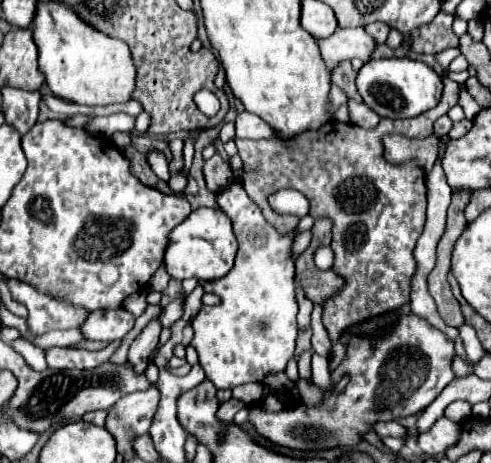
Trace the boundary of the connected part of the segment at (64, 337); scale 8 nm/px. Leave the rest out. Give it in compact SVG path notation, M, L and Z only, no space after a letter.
M79 328L73 330L55 330L55 332L47 332L37 340L37 346L41 348L49 348L49 346L73 346L85 342L81 336Z

